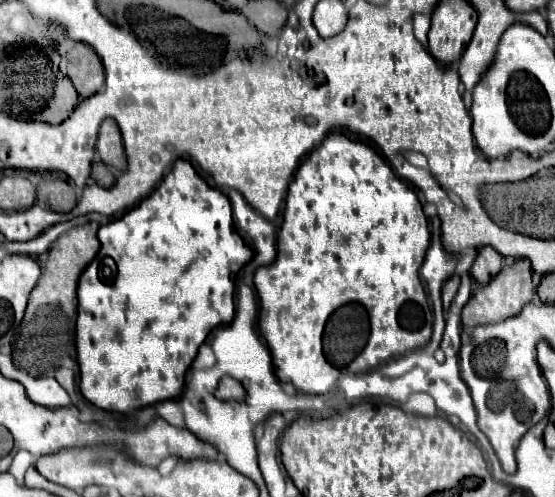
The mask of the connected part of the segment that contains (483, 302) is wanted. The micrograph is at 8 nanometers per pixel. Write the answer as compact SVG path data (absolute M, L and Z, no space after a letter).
M517 258L511 264L503 266L501 272L485 286L479 286L479 290L471 296L467 306L463 308L461 322L463 328L473 328L475 324L485 324L485 322L495 322L495 320L505 320L507 316L515 316L521 312L521 308L533 300L535 294L535 284L533 284L533 270L531 262L527 258Z

